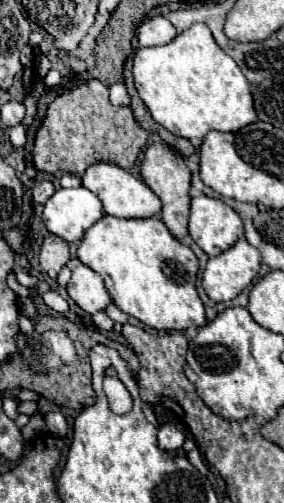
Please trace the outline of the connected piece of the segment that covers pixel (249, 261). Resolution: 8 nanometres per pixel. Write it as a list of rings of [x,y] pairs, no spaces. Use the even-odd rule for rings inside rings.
[[[240,239],[228,251],[208,259],[202,279],[206,295],[216,303],[234,299],[258,277],[260,265],[262,257],[258,249],[246,239]]]

